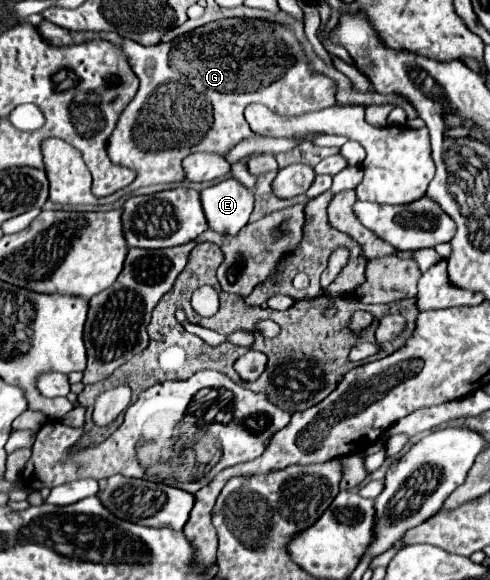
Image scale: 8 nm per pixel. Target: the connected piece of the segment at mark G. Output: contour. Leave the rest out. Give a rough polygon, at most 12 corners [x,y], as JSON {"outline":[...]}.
{"outline":[[234,18],[142,46],[42,20],[58,46],[124,48],[140,78],[108,140],[128,188],[256,134],[250,102],[336,102],[284,26]]}

